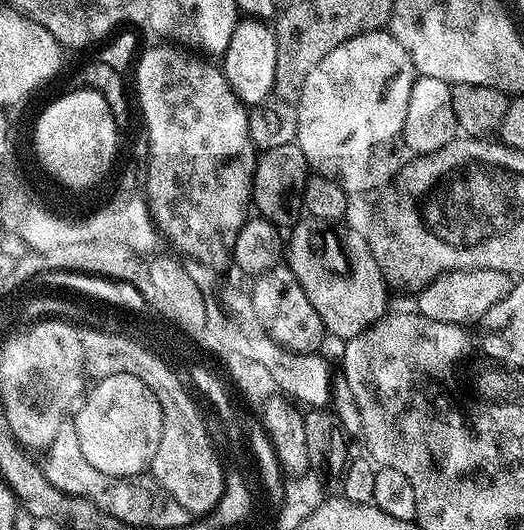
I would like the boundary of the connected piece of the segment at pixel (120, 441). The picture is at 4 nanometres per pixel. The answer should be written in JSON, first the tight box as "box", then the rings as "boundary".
{"box":[72,377,164,477],"boundary":[[[104,377],[89,388],[72,423],[88,462],[109,475],[138,477],[147,470],[162,440],[164,418],[160,401],[139,377]]]}

